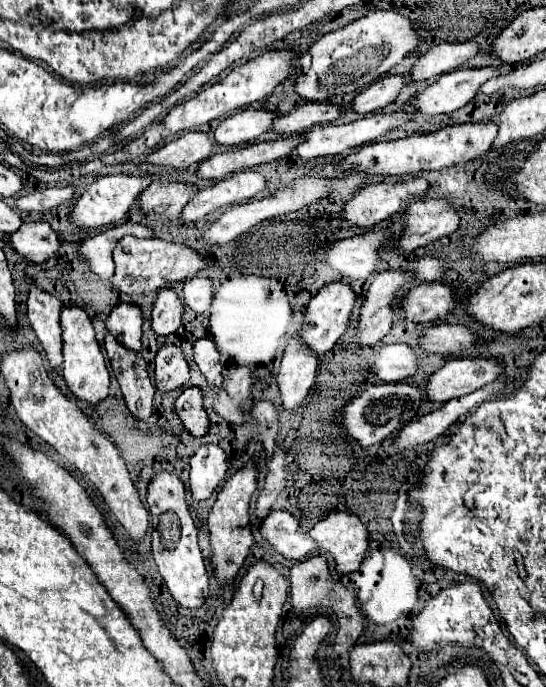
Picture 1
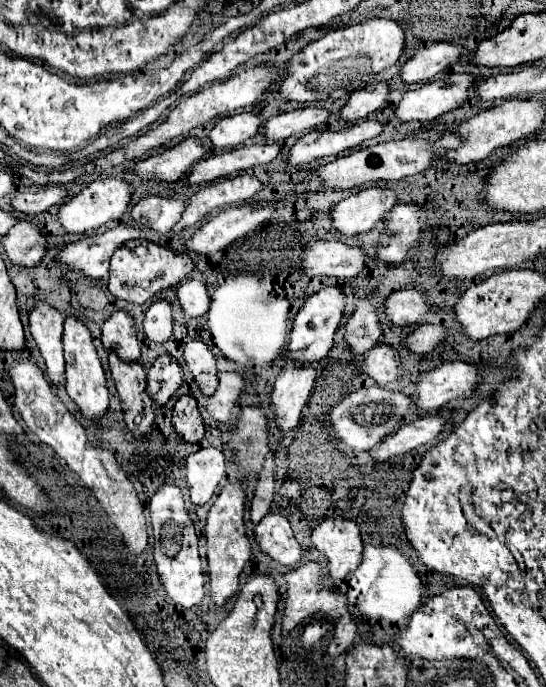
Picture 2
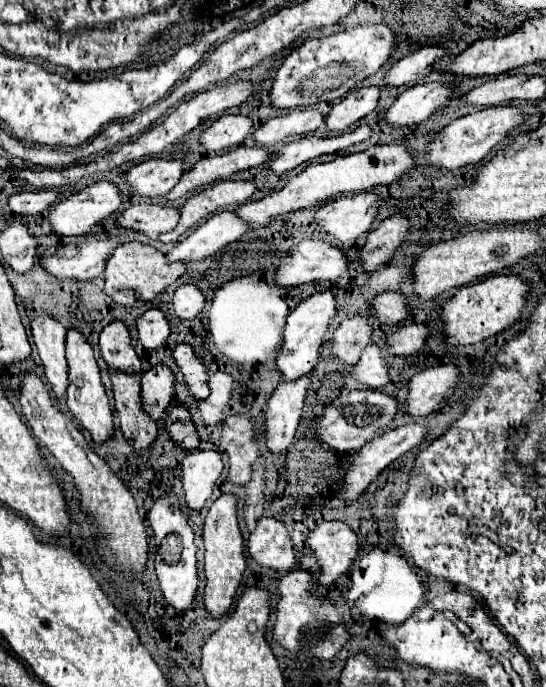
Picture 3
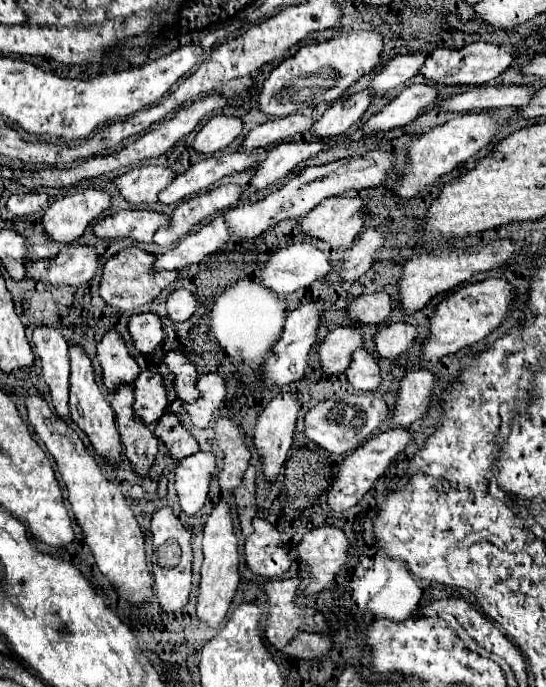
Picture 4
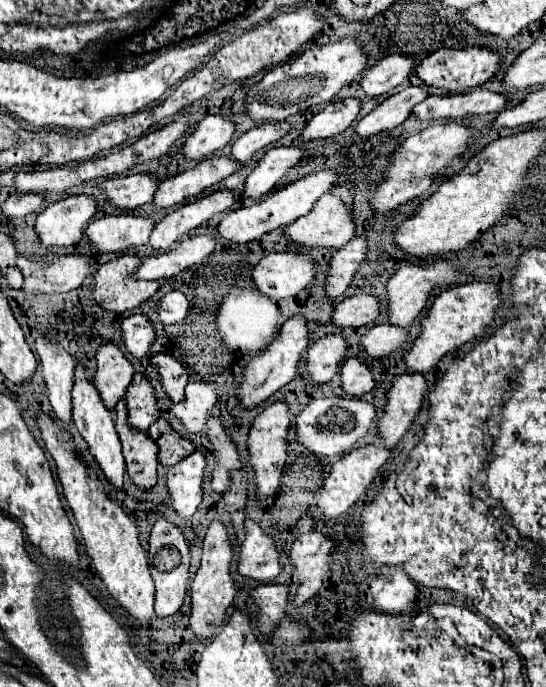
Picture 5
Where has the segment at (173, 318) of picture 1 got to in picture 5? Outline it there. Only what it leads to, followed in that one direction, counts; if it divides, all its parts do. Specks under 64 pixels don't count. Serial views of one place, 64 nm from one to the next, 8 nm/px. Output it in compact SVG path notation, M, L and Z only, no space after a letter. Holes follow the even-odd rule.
M132 314L122 320L122 340L126 350L134 358L144 358L150 352L152 342L156 340L156 332L148 316Z

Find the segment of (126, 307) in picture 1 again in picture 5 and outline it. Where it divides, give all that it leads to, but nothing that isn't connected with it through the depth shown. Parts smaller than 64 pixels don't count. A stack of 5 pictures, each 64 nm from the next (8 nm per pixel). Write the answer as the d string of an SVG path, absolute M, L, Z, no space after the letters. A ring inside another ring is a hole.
M114 344L100 346L96 362L98 366L94 374L94 386L102 398L102 404L108 406L108 410L114 410L114 406L124 398L126 388L132 382L134 368Z

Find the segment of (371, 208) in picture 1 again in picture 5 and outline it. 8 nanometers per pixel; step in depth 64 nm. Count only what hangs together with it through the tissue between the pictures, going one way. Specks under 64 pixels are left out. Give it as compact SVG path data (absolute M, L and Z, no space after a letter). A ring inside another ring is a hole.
M324 194L322 198L318 198L318 202L314 204L314 208L298 218L296 222L292 222L290 226L286 226L282 230L284 240L288 240L290 244L298 244L302 248L334 248L338 250L340 246L344 246L348 240L354 238L354 222L352 216L348 212L348 208L344 206L344 202L340 202L340 198L336 194Z

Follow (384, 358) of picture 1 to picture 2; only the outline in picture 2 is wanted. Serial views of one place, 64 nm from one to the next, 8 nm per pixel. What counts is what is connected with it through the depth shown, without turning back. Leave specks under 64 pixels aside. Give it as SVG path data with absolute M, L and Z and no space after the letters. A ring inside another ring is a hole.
M378 344L364 354L362 372L370 376L374 382L378 382L380 386L394 382L400 376L398 368L400 368L400 362L396 358L396 350L390 346Z

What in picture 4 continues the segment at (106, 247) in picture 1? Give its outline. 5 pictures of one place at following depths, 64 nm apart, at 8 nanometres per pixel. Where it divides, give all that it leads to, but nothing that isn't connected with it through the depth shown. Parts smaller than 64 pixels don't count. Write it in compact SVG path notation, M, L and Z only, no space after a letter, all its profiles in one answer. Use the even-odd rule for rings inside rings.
M72 244L52 260L26 260L26 278L52 286L84 286L98 272L98 256L90 246Z

